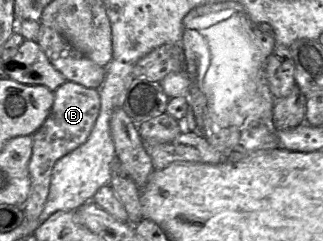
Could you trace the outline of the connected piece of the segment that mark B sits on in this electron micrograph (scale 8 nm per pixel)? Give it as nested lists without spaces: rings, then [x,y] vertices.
[[[67,81],[53,93],[54,101],[50,113],[32,135],[32,152],[28,162],[30,188],[22,208],[24,219],[29,221],[37,221],[43,210],[49,193],[54,164],[87,141],[100,111],[100,97],[97,89]]]

